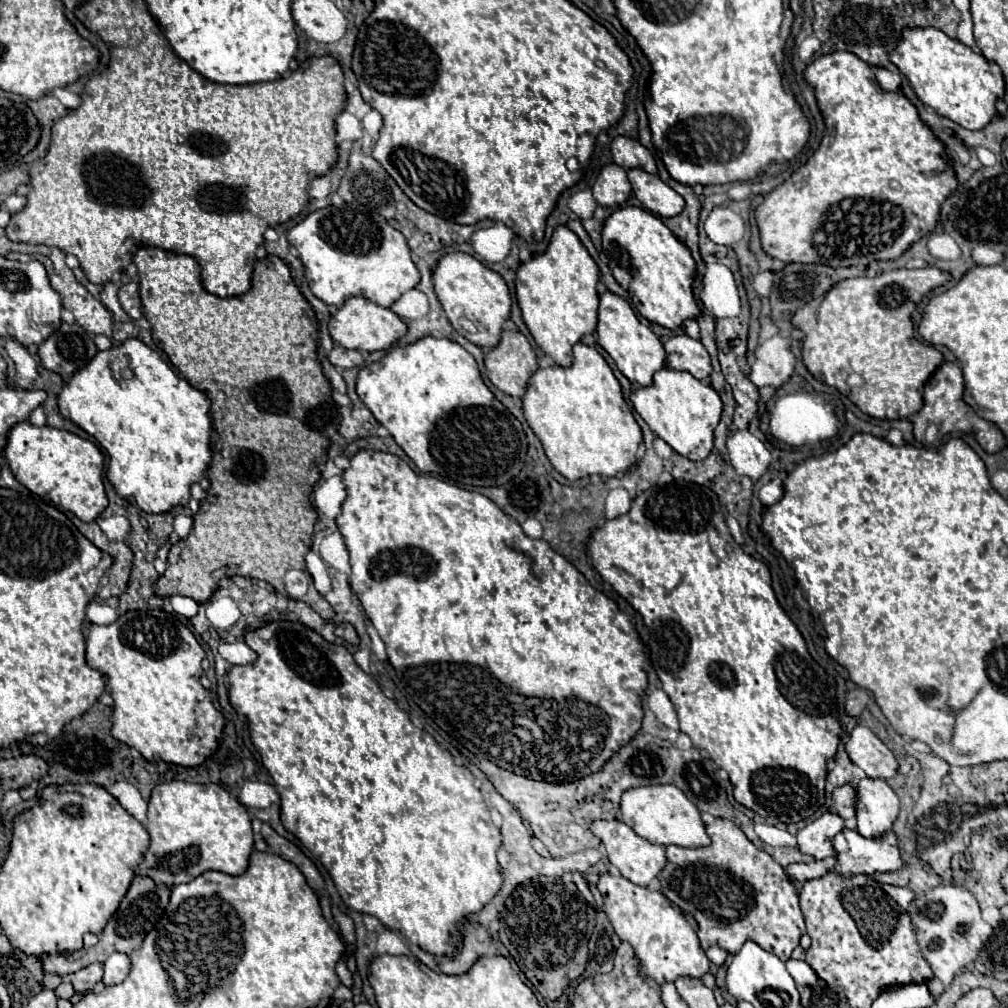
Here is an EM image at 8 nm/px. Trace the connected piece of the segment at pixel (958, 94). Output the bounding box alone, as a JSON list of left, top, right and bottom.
[891,28,1005,130]

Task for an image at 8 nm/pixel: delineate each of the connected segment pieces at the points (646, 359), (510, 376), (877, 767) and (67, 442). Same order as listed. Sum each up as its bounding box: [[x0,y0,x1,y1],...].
[[597,292,665,386],[485,328,539,398],[845,724,899,778],[5,422,107,522]]

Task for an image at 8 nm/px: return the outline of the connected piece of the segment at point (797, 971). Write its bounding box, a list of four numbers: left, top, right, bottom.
[787,960,817,986]

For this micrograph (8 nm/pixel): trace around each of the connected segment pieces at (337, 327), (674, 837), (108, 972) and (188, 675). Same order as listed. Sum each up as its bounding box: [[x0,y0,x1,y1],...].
[[329,296,407,352],[621,784,711,848],[103,952,131,986],[87,612,227,766]]

